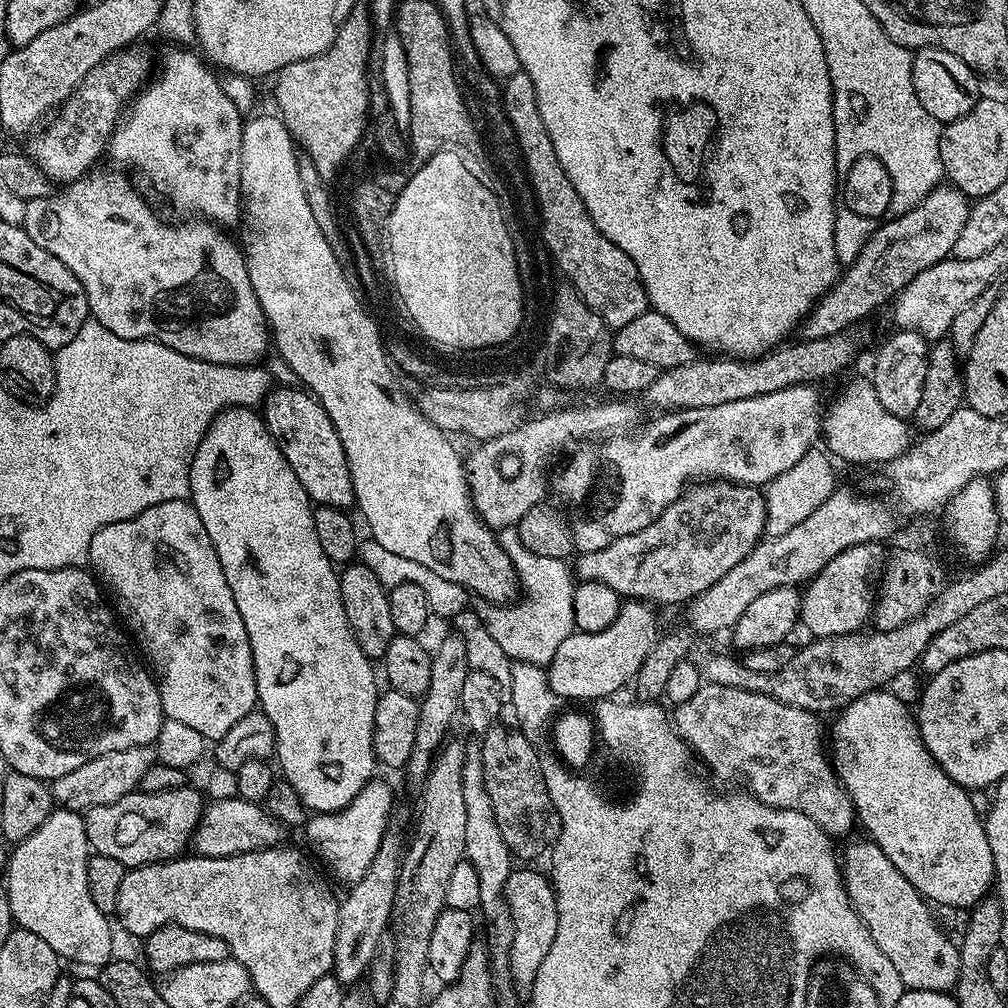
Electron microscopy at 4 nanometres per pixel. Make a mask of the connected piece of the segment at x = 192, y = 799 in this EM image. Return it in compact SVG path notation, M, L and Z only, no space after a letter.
M191 786L170 790L166 794L150 794L137 790L118 798L118 802L89 808L83 813L83 817L91 851L106 858L118 858L118 862L122 862L125 869L179 857L187 849L184 848L187 844L189 847L196 831L196 824L200 821L200 816L206 807L205 797L197 792Z

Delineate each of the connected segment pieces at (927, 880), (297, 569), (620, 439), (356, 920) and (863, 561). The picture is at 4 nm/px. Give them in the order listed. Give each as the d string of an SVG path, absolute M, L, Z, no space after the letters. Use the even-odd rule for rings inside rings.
M877 690L862 694L850 702L835 717L830 728L830 759L840 783L856 808L859 823L872 843L898 866L898 870L933 905L972 909L983 896L989 895L996 879L996 867L986 838L984 820L972 805L969 789L958 786L934 762L930 750L920 737L913 709L907 708L892 690Z
M225 408L210 422L198 450L194 454L194 462L190 466L190 490L192 495L190 502L198 510L198 518L202 518L202 526L206 526L206 534L210 534L210 542L214 542L214 550L218 554L218 562L222 562L222 574L226 574L226 586L230 586L230 594L234 594L234 602L238 602L238 614L242 614L242 622L246 622L246 634L250 642L250 650L254 658L254 670L256 671L256 694L258 704L268 704L268 692L272 692L272 660L276 660L276 680L284 680L284 668L288 668L288 760L284 760L284 748L276 748L274 753L275 763L278 765L279 775L302 798L305 808L313 813L337 812L342 810L373 779L378 761L374 754L374 710L376 709L376 697L378 695L378 672L375 667L368 672L368 680L360 680L364 676L364 668L356 668L356 664L307 664L304 668L296 666L296 660L300 660L301 650L342 650L349 654L360 652L358 642L350 630L350 622L346 622L346 614L342 610L342 594L340 593L340 578L337 569L326 553L322 551L318 543L318 533L314 531L314 507L309 500L302 482L290 470L282 450L274 442L270 430L264 424L264 417L259 411L252 408ZM292 672L296 672L296 680L292 680ZM299 672L304 672L304 680L300 680Z
M795 384L786 386L782 390L774 390L770 394L762 394L754 398L742 398L738 402L722 402L722 406L702 406L701 408L682 408L679 410L668 410L657 420L649 422L645 428L637 427L636 436L633 434L613 434L599 442L588 442L583 445L581 452L576 452L568 460L568 465L560 472L560 477L556 481L551 481L550 488L560 496L568 496L568 504L572 507L572 516L570 512L570 523L572 526L572 537L576 543L576 552L589 552L590 550L602 550L602 546L610 546L618 538L626 538L626 534L638 534L638 530L646 530L666 506L670 506L676 499L683 494L685 488L693 482L701 481L703 478L723 478L733 484L750 484L753 486L766 486L778 474L786 474L794 462L799 462L805 454L813 451L817 447L817 442L822 436L822 425L824 422L826 404L820 401L819 387L810 384Z
M390 830L382 838L378 846L378 854L374 854L374 862L370 862L370 870L356 884L347 889L348 897L340 900L340 909L338 910L338 934L334 942L334 962L332 967L334 975L341 985L356 986L365 979L366 973L372 967L372 961L377 959L380 948L380 939L383 938L384 932L389 931L390 921L392 918L392 907L396 897L396 883L400 877L400 866L402 857L406 851L405 845L400 845L400 836L396 830Z
M880 542L850 546L808 581L800 598L799 623L803 627L805 624L813 637L859 632L867 625L864 624L867 620L869 623L874 612L874 585L886 563L884 547Z

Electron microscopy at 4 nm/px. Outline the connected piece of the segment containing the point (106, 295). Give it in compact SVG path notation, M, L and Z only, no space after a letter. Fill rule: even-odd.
M92 170L79 176L63 190L53 191L42 198L26 200L26 218L22 225L24 232L30 234L30 238L34 238L34 242L38 242L38 246L42 246L42 250L54 254L54 258L58 258L58 262L62 262L62 266L66 266L66 270L70 270L70 274L74 274L74 278L78 278L78 282L82 282L82 290L86 290L88 299L88 311L94 319L102 326L106 326L106 330L127 340L157 340L159 344L165 344L178 350L178 354L186 354L190 358L198 358L202 362L260 364L263 361L263 356L267 354L268 348L270 352L270 329L268 319L265 318L262 306L258 302L258 294L254 294L254 286L250 286L250 274L246 270L241 245L237 241L235 244L224 233L227 231L221 230L215 223L203 218L193 219L191 221L193 224L180 224L177 228L172 224L167 224L164 220L159 220L152 213L151 206L132 189L131 182L120 173L123 171L96 171Z

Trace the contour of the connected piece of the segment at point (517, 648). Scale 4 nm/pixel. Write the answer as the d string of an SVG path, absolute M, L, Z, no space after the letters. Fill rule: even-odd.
M517 527L501 528L497 536L507 556L515 563L524 600L506 605L482 602L477 605L477 614L486 631L512 661L545 667L553 660L558 646L576 630L573 612L575 583L571 567L565 560L543 557L526 549L521 545Z

